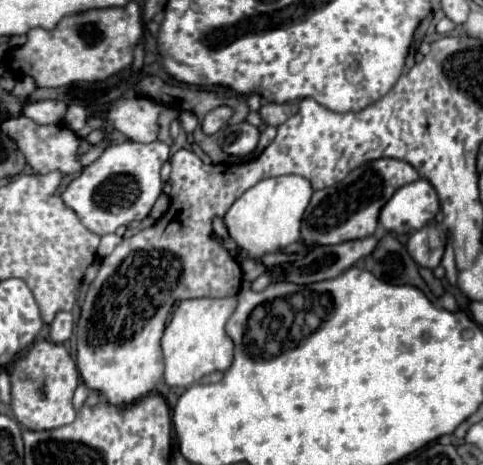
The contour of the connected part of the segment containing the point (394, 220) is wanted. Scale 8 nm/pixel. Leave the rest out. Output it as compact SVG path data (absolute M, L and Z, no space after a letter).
M417 179L395 191L395 195L381 209L379 225L387 233L411 233L429 223L439 211L439 199L433 185Z

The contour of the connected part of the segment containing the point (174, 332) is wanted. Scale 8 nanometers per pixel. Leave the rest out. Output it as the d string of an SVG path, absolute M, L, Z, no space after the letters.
M237 297L185 299L175 305L169 325L161 337L165 357L165 383L169 387L189 387L213 371L227 371L233 361L233 341L225 335L225 323L233 315Z

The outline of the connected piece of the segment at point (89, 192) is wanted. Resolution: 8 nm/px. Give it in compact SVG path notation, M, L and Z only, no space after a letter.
M125 141L111 145L101 153L101 157L83 169L71 185L63 191L63 201L79 215L83 225L97 235L115 233L117 227L129 225L135 219L145 219L155 205L163 185L159 171L165 161L169 161L169 145L153 141L149 145Z

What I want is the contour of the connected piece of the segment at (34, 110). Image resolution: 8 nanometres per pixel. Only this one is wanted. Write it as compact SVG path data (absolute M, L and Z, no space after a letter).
M45 99L45 101L21 101L23 115L31 117L35 123L49 125L49 123L63 123L63 115L67 109L67 103L55 101L55 99Z

